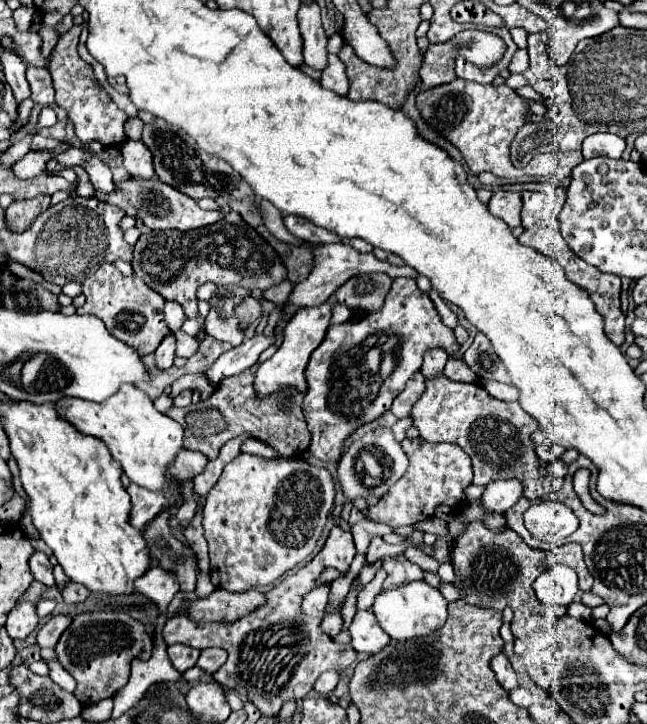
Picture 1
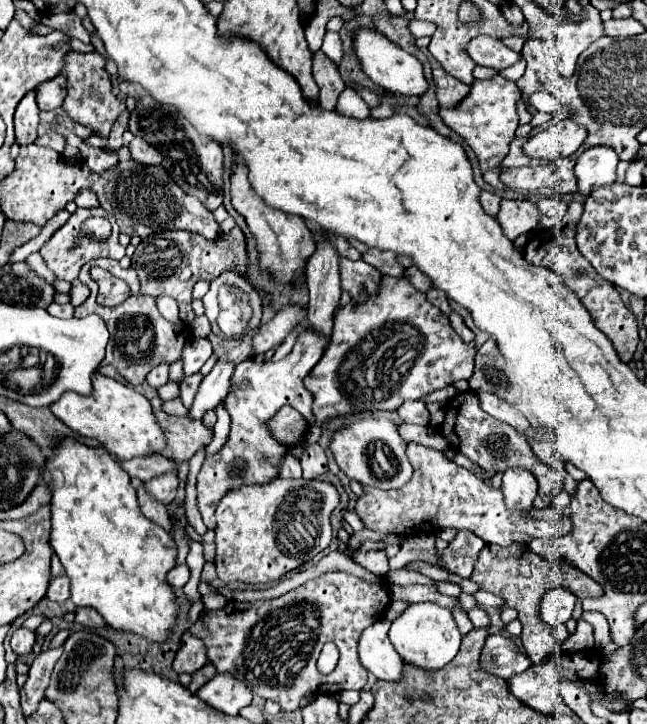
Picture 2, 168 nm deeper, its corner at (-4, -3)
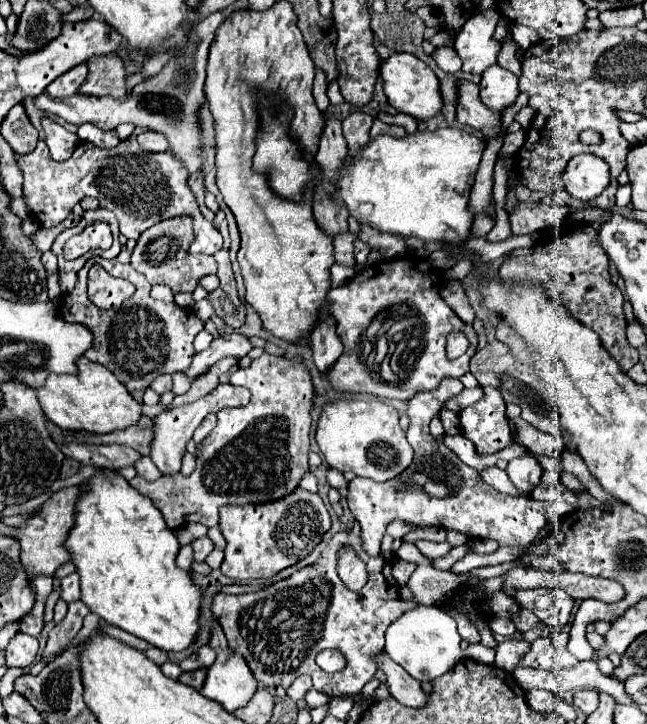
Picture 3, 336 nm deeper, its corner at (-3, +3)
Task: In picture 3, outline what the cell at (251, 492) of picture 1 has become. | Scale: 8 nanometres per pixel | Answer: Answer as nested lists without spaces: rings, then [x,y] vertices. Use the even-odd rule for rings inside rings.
[[[297,489],[295,493],[269,505],[221,507],[219,525],[223,537],[227,539],[221,571],[235,581],[245,581],[271,579],[285,567],[305,559],[319,545],[325,531],[329,531],[331,517],[317,493]]]

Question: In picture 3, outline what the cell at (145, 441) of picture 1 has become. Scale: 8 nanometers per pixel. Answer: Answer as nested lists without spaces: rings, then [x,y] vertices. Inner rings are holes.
[[[87,357],[77,359],[75,375],[55,375],[51,373],[43,387],[37,389],[41,409],[47,419],[65,431],[87,431],[87,433],[113,433],[135,425],[141,419],[141,405],[127,393],[127,389],[117,381],[117,377],[99,363]]]

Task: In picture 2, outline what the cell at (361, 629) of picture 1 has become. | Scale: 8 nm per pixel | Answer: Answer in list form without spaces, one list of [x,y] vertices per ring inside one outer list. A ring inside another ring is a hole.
[[[378,619],[366,627],[358,641],[360,663],[378,679],[398,681],[402,677],[402,657],[388,639],[388,619]]]

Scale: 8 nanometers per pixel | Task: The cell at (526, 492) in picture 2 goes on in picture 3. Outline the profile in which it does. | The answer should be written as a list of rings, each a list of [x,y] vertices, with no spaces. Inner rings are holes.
[[[525,455],[525,457],[517,457],[517,459],[509,461],[507,475],[523,495],[529,495],[533,491],[533,487],[539,485],[543,467],[539,465],[539,461],[533,455]]]

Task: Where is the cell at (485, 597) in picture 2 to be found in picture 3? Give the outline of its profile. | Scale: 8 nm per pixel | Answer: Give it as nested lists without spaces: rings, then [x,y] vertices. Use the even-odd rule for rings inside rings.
[[[531,589],[531,591],[517,591],[515,603],[523,609],[533,611],[541,623],[561,629],[569,623],[573,599],[561,589]]]

